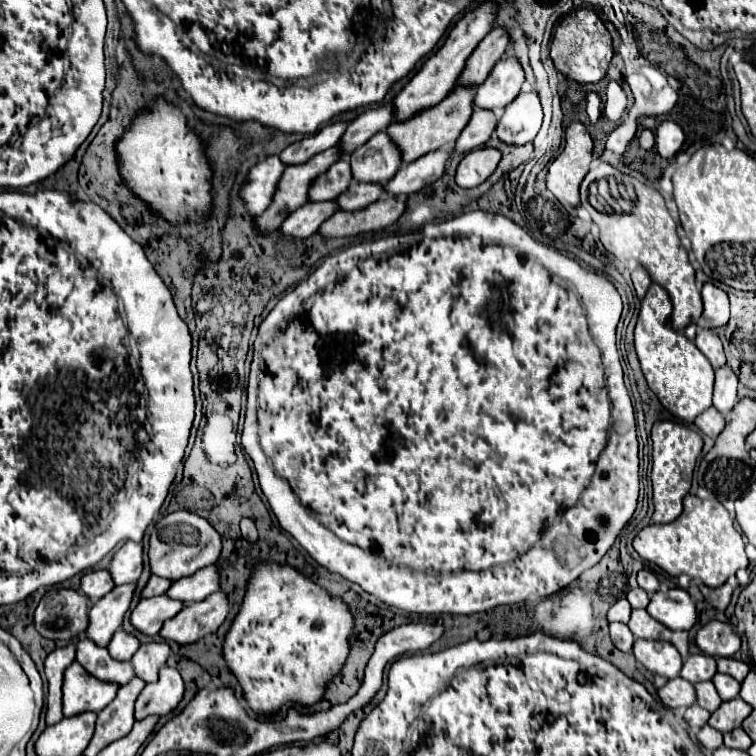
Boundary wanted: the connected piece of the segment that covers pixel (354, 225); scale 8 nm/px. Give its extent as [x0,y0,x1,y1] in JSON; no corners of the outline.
[320,195,404,237]

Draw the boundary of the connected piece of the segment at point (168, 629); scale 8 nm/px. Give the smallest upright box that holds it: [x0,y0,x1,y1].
[160,591,230,645]

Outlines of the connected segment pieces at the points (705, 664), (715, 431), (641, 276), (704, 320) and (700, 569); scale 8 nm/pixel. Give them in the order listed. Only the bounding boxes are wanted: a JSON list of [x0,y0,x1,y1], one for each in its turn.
[[680,653,716,683],[694,407,724,439],[632,265,650,299],[698,283,730,329],[634,495,748,587]]

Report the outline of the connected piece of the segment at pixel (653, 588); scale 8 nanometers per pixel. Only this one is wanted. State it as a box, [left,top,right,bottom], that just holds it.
[638,569,660,595]

